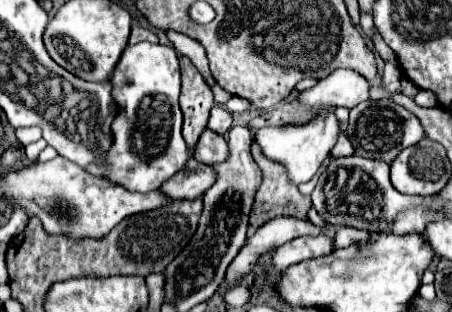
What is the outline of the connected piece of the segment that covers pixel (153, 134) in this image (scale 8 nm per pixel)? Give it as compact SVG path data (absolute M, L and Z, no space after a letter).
M137 43L127 45L123 51L113 77L113 99L119 105L119 113L113 121L113 145L109 151L109 173L99 167L87 167L89 173L107 177L109 181L123 185L129 191L147 193L159 189L167 179L177 173L191 151L187 149L181 137L183 115L179 109L179 91L181 91L181 69L179 59L173 47Z

